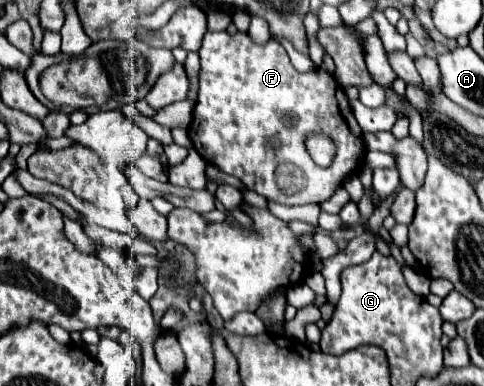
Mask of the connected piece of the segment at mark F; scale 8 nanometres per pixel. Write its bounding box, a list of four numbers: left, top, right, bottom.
[188,32,366,206]

